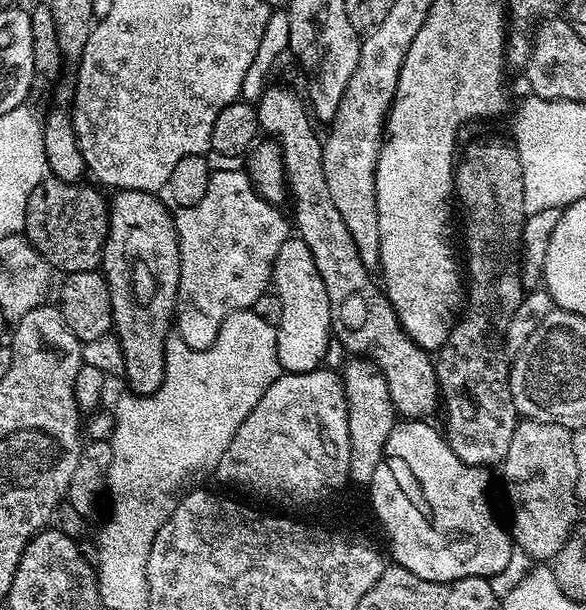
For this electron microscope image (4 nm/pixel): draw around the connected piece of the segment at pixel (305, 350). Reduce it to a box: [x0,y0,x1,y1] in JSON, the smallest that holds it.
[272,235,332,373]

